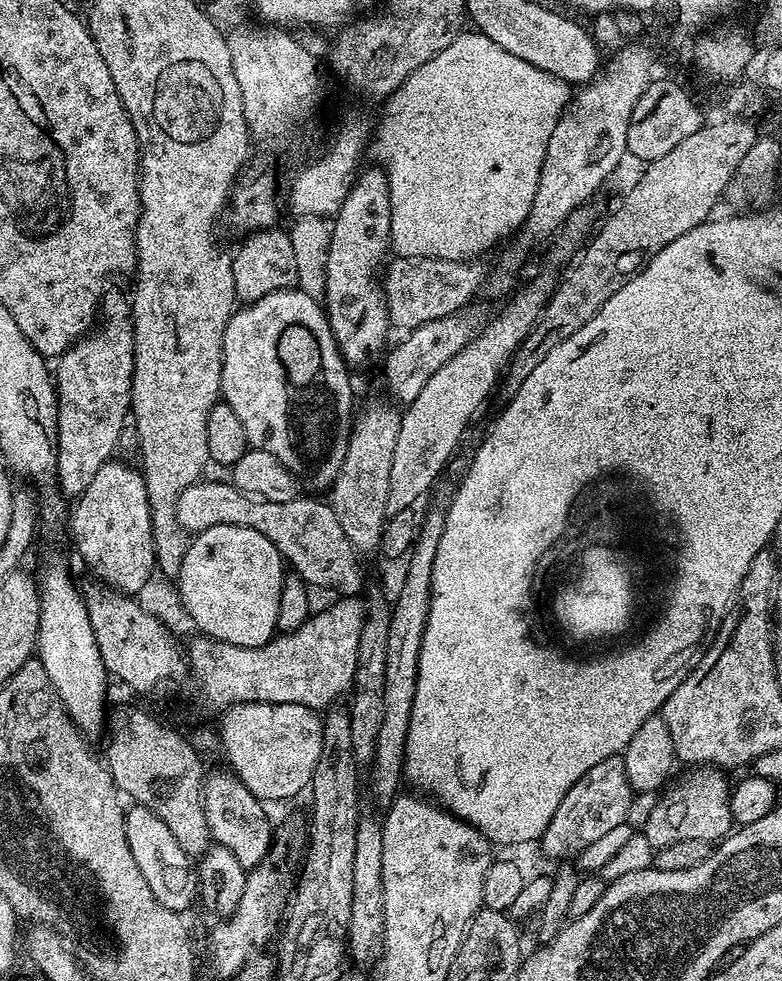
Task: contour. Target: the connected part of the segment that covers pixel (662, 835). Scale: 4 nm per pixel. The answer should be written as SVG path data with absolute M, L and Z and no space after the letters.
M692 766L687 771L680 784L669 783L655 797L656 805L649 810L648 817L644 820L642 834L653 849L665 848L686 838L719 842L733 831L734 821L728 805L730 782L728 784L724 777L727 775L715 766Z

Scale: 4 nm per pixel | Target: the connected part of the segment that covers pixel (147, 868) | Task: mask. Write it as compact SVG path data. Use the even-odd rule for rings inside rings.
M129 807L124 821L126 842L130 842L134 862L138 862L138 870L142 870L150 890L154 890L154 898L170 910L187 913L187 908L198 900L198 872L193 861L182 850L182 846L178 846L178 838L170 834L166 822L162 822L157 814L144 807Z

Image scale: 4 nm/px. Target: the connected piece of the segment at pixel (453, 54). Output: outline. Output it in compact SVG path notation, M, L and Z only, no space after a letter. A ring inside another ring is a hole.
M478 30L468 31L461 31L460 36L454 38L454 42L450 42L450 46L446 46L446 50L438 50L438 54L434 54L434 58L430 58L430 62L422 62L422 66L418 66L418 70L414 70L414 74L410 74L410 78L406 78L406 82L402 82L402 86L398 86L398 90L387 97L382 104L384 113L381 114L380 125L376 128L376 141L373 144L371 141L370 148L371 151L373 148L385 160L383 163L386 165L390 182L390 234L392 235L390 248L396 256L429 256L443 260L471 260L484 254L480 252L486 251L487 248L494 247L503 236L510 235L509 237L511 237L530 214L530 206L534 202L534 194L538 190L538 178L542 174L542 162L546 158L546 146L550 146L550 134L554 134L554 126L558 122L558 118L570 103L570 86L562 78L558 78L546 70L540 70L538 66L532 66L530 62L524 62L522 58L514 58L514 54L510 54L510 50L502 50L502 46L498 46L498 42L490 42L490 38L486 38L486 34L482 34Z

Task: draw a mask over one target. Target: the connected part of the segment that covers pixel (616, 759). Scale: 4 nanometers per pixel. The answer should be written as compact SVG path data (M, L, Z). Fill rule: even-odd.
M623 755L602 758L598 766L590 766L574 786L562 798L558 810L554 810L554 818L550 818L550 826L546 826L540 835L538 847L552 860L563 861L567 852L579 853L590 846L598 838L604 837L614 826L629 819L628 811L632 808L634 791L627 780Z

